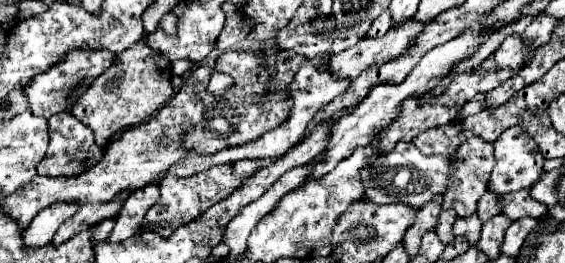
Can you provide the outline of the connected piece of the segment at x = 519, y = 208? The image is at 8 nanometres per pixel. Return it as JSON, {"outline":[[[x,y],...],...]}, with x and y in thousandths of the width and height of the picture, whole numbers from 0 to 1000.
{"outline":[[[927,715],[927,722],[917,722],[910,738],[892,738],[885,745],[888,753],[888,783],[892,783],[892,814],[903,829],[903,837],[917,837],[917,829],[927,829],[927,821],[942,821],[942,829],[959,829],[970,814],[970,791],[963,776],[956,776],[952,760],[945,760],[938,745],[938,722]]]}

